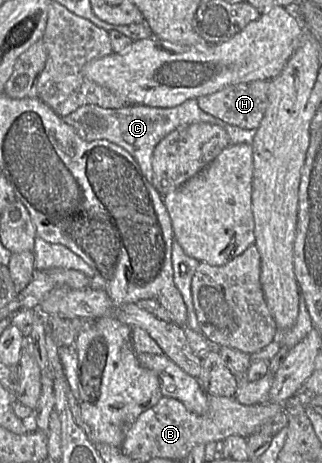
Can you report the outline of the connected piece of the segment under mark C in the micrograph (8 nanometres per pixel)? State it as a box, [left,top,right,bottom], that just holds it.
[61,99,257,183]

